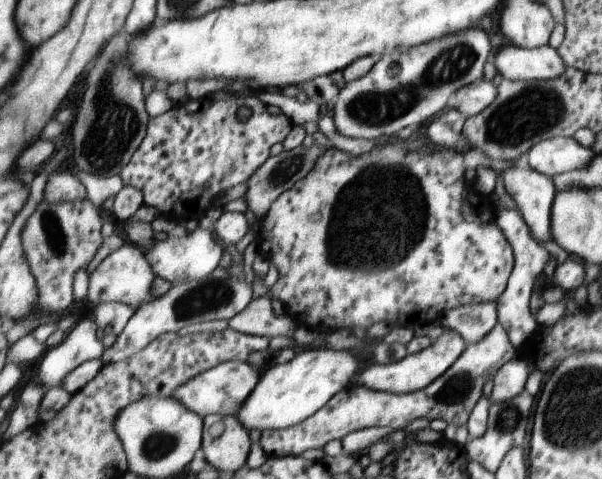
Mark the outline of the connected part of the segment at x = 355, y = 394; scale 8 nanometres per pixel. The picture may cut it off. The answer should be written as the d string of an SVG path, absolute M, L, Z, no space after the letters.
M498 323L483 340L470 344L453 366L427 388L409 394L395 394L353 384L337 393L307 420L284 429L266 430L262 433L260 443L269 457L288 457L299 456L311 448L325 448L331 441L340 441L345 434L358 430L384 425L403 429L417 418L439 419L448 424L468 426L471 413L482 399L487 382L494 380L516 352L516 345L511 342L506 326Z

